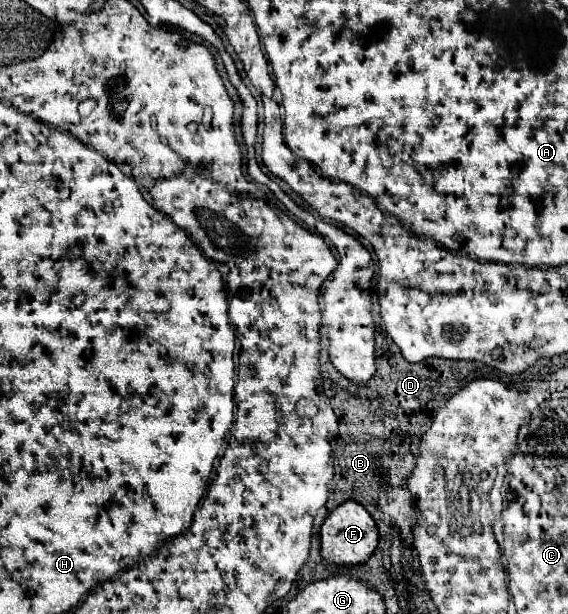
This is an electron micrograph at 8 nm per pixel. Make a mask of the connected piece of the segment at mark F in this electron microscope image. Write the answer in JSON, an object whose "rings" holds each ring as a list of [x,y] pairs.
{"rings":[[[346,501],[336,507],[320,529],[320,555],[324,561],[334,565],[362,565],[374,553],[378,545],[376,523],[370,513],[356,501]]]}

